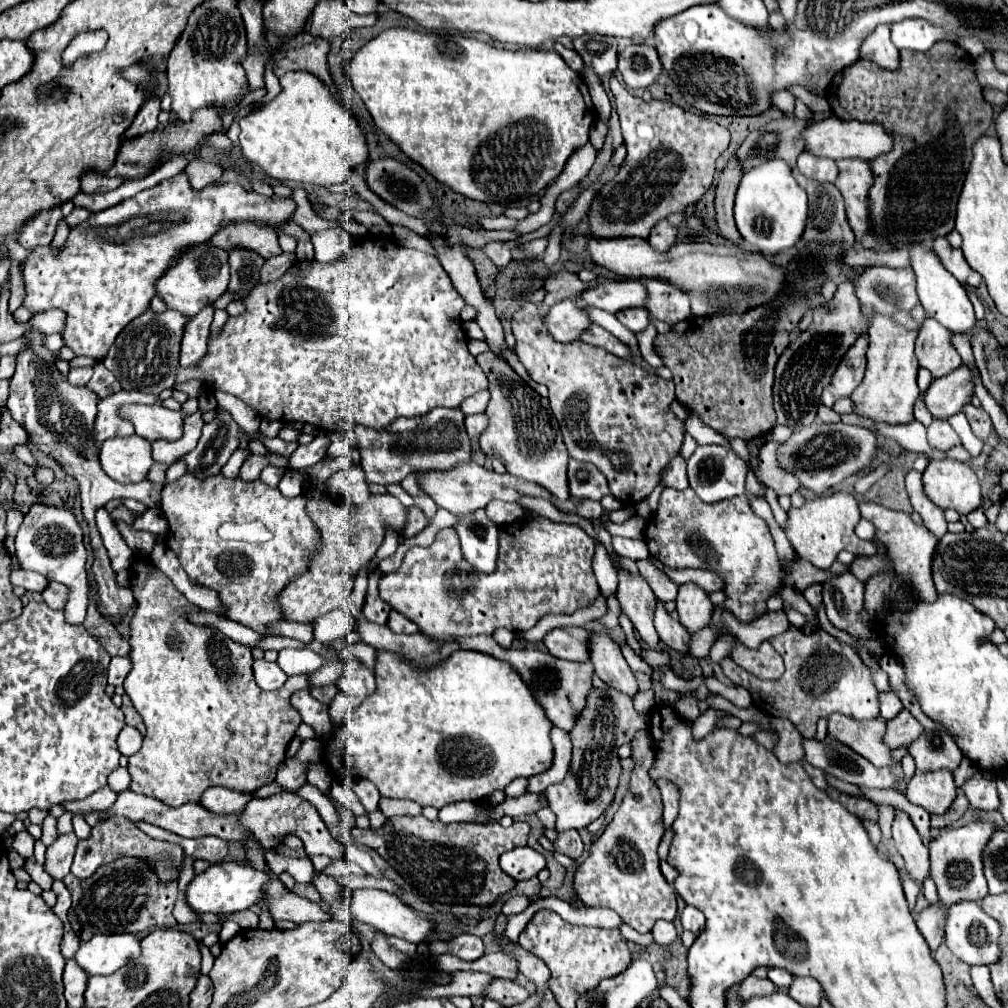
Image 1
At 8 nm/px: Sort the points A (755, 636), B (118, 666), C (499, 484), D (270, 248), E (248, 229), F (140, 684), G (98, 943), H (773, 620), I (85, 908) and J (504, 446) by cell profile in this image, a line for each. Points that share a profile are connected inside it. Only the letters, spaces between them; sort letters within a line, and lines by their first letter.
A H
B
C
D E
F
G
I
J

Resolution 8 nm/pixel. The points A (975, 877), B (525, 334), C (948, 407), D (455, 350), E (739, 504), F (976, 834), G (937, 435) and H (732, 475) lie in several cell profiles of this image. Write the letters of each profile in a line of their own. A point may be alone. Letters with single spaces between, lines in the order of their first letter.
A F
B
C
D
E
G
H

